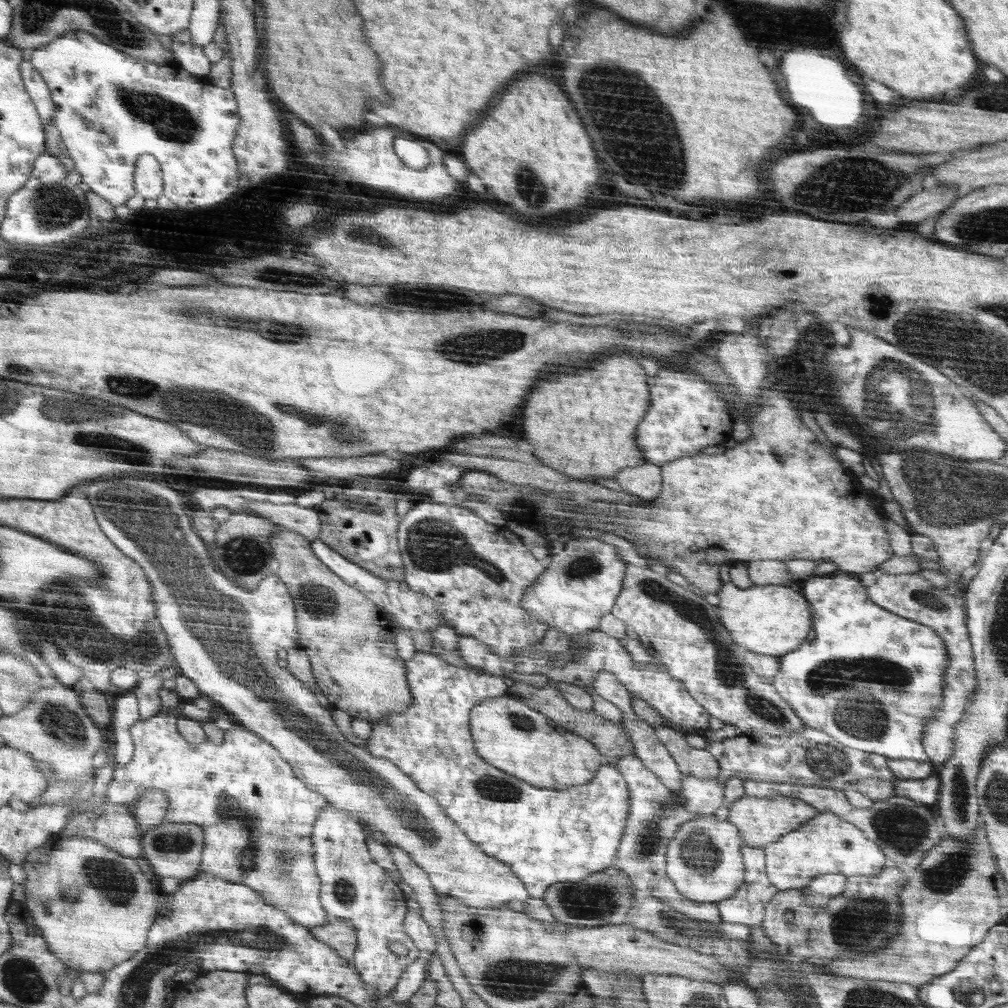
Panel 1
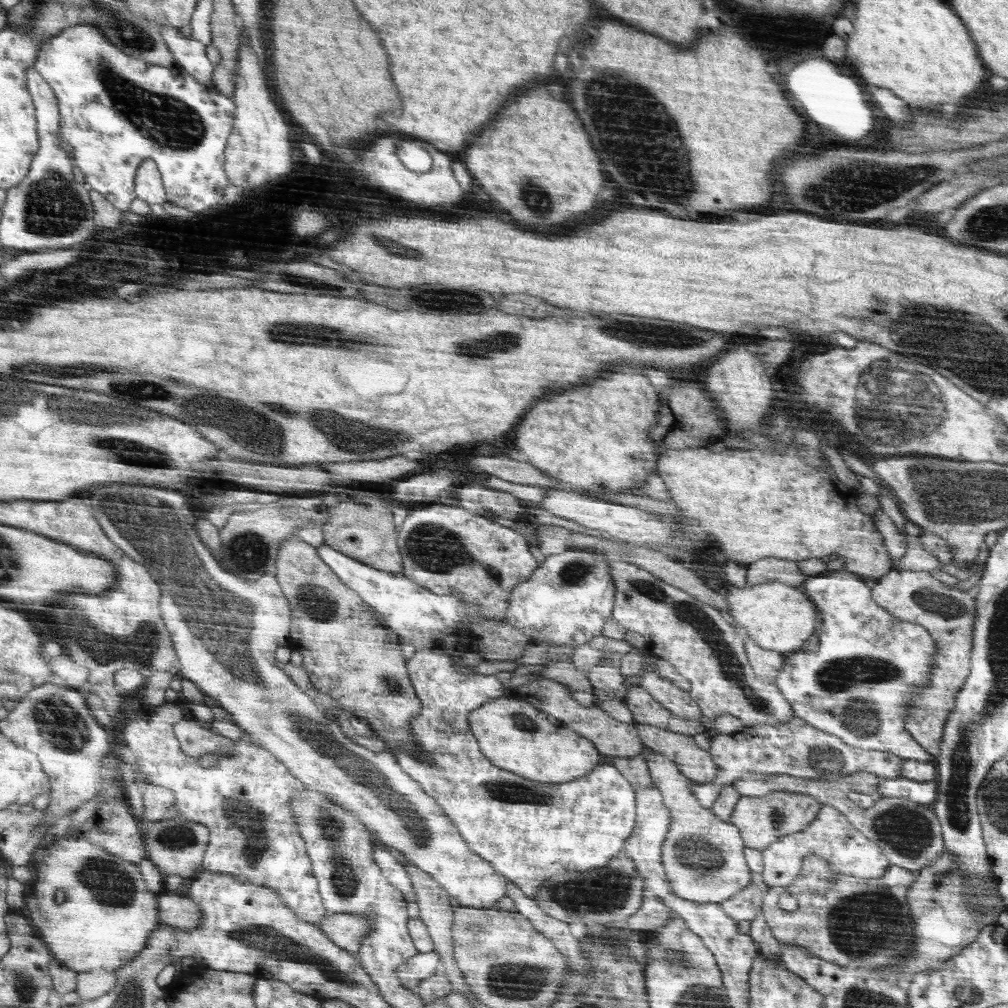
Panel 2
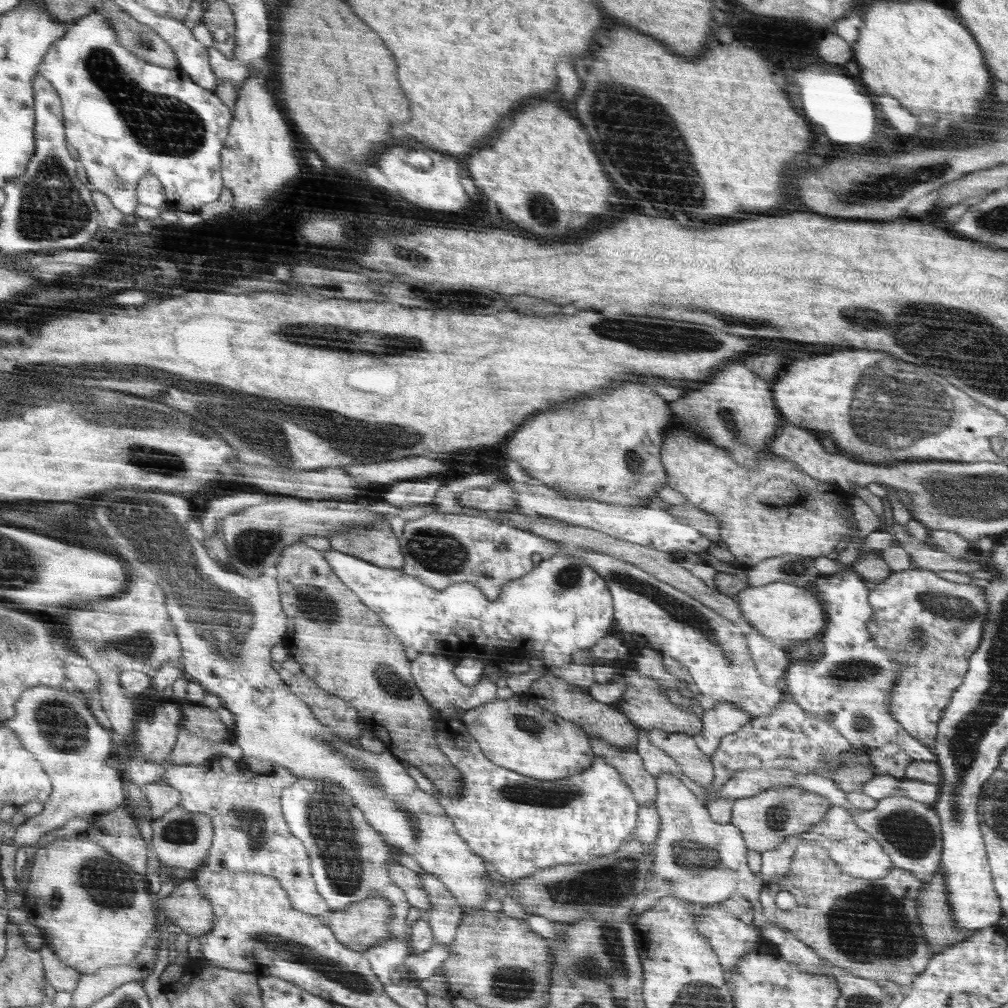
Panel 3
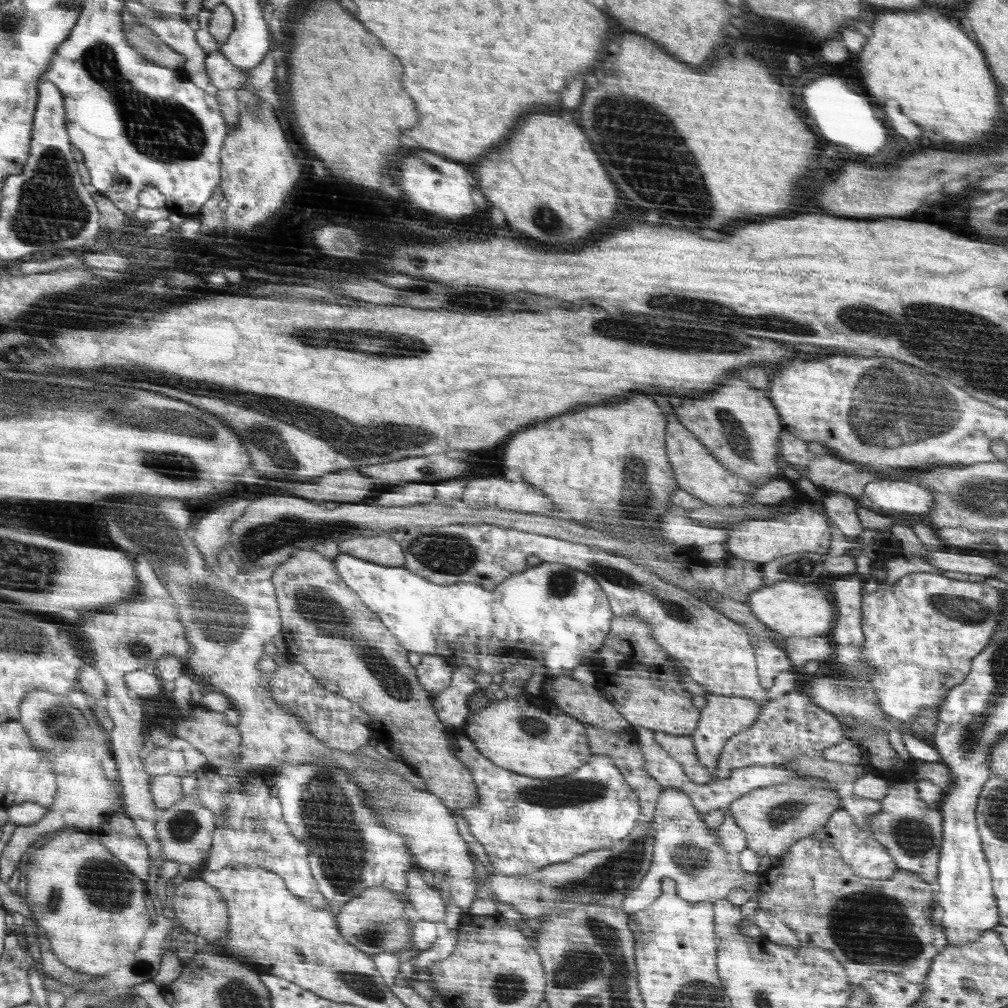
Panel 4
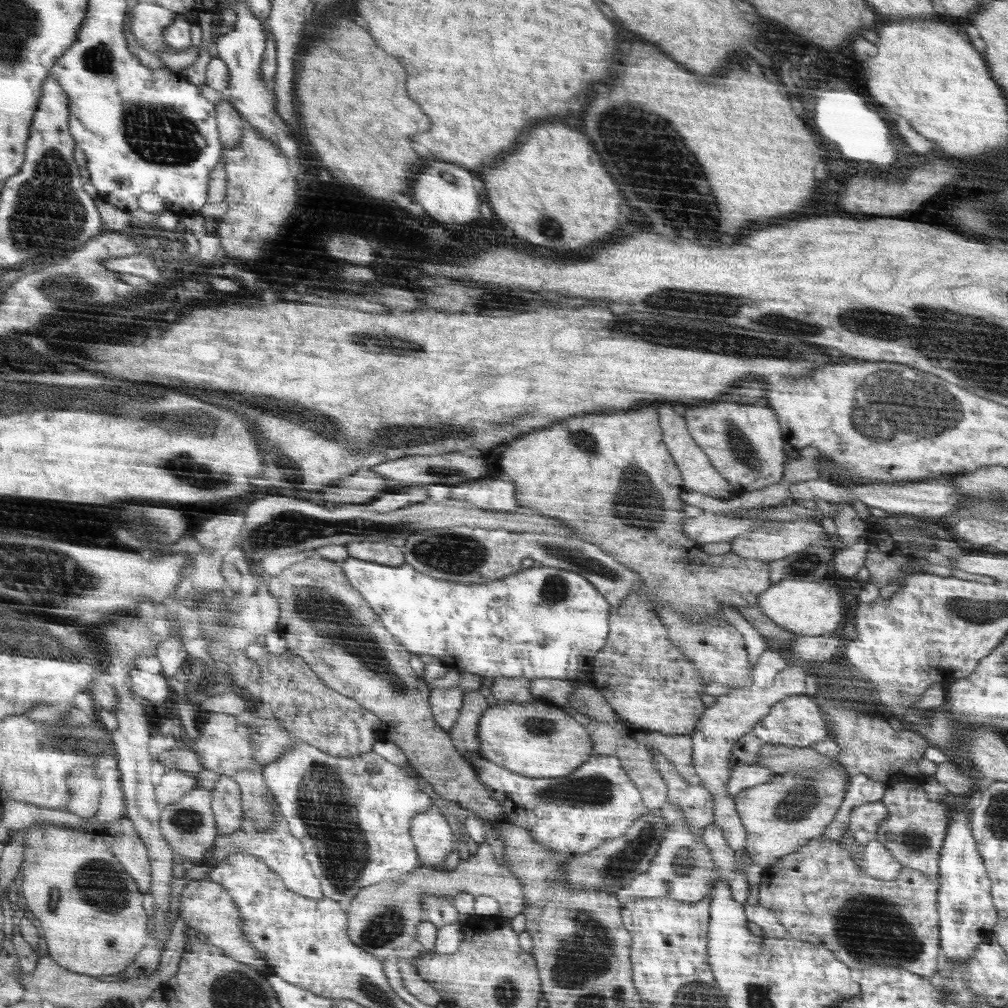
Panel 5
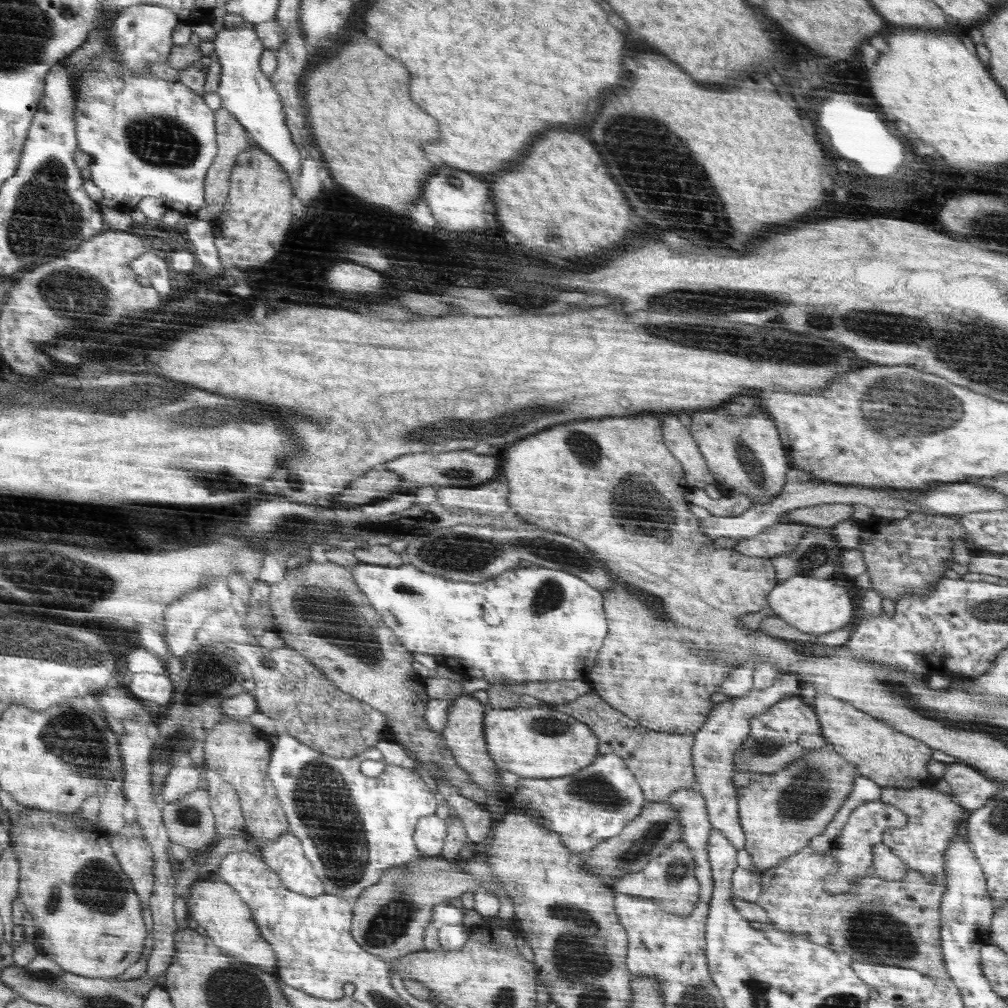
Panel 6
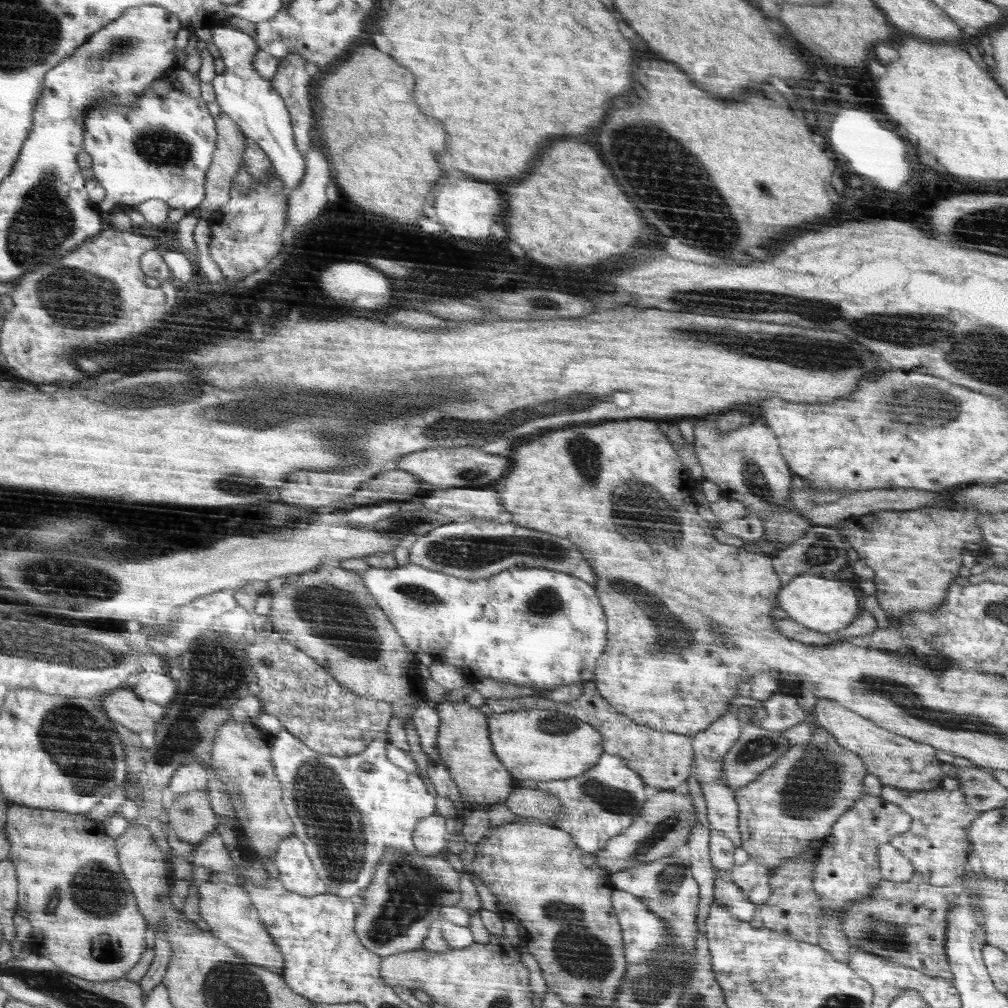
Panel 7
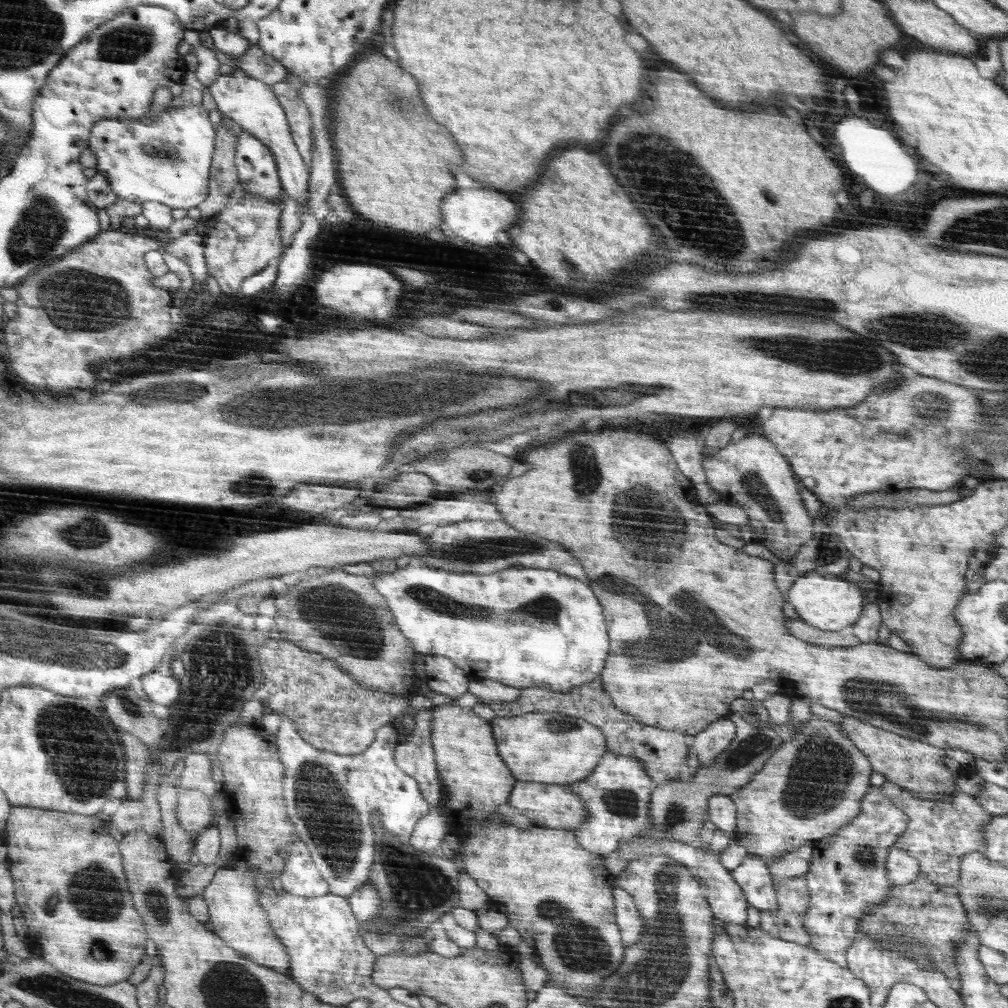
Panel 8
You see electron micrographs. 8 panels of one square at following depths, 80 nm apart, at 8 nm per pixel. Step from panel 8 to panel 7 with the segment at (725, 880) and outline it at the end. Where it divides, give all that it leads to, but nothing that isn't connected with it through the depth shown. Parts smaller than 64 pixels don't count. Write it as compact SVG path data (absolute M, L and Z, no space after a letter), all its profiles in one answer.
M715 870L715 887L712 896L714 896L713 904L726 908L736 920L750 923L754 917L757 917L758 906L746 899L742 889L734 884L728 872Z

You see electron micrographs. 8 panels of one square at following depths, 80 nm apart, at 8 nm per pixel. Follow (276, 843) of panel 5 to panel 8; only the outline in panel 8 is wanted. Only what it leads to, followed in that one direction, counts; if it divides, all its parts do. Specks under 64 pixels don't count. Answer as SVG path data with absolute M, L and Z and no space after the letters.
M297 840L296 844L290 844L282 855L290 856L286 864L286 876L279 876L282 880L282 888L296 896L325 896L328 892L328 884L320 876L320 871L314 864L310 849L305 841Z

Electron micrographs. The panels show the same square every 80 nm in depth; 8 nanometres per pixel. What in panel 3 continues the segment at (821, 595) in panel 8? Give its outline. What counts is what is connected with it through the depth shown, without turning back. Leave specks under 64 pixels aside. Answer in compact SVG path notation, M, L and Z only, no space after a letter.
M771 582L756 587L748 587L734 596L742 618L747 620L760 634L782 649L788 650L791 644L799 640L808 640L821 636L828 626L828 614L818 596L814 596L806 586L799 587L782 582Z

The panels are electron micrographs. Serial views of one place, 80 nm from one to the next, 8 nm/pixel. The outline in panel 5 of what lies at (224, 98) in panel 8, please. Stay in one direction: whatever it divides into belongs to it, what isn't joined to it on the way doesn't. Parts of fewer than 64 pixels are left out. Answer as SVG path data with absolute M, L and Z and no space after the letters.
M238 1L233 4L236 13L236 22L234 28L217 37L216 48L218 56L227 64L229 70L228 88L224 89L224 98L228 99L244 118L245 122L251 124L263 137L266 137L273 143L278 143L286 136L273 123L274 111L276 107L276 97L274 91L268 90L264 81L260 77L260 64L264 55L264 30L260 19L257 19L247 4Z

